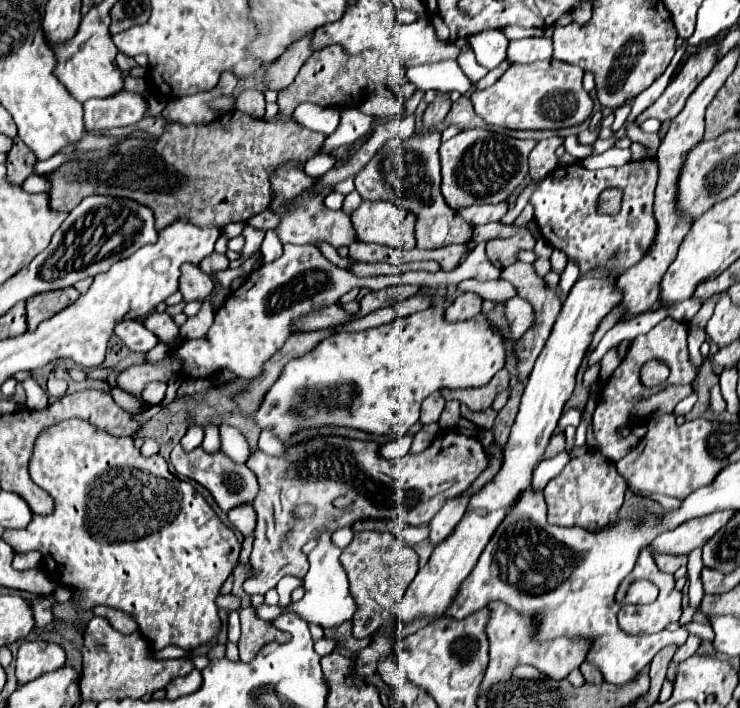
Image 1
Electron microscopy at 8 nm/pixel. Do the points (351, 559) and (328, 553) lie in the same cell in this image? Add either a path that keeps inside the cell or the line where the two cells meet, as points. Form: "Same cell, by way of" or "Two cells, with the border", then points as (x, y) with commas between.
Two cells, with the border (342, 550), (340, 562), (343, 569), (347, 572), (349, 593), (353, 596), (356, 603), (356, 611), (352, 620)

